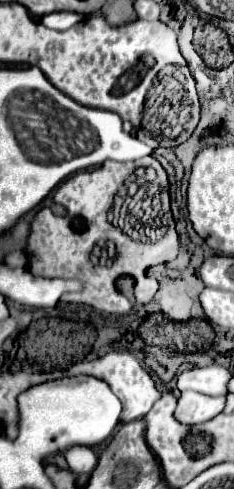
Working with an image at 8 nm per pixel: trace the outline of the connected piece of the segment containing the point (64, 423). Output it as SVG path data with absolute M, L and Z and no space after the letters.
M89 375L63 377L29 387L19 395L19 447L47 447L47 451L61 451L73 445L103 443L119 423L121 401L105 381Z

